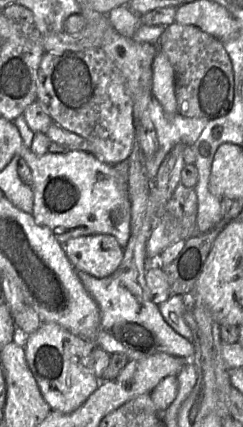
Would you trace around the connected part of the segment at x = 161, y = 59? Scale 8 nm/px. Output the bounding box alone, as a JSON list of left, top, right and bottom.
[152,49,177,114]

